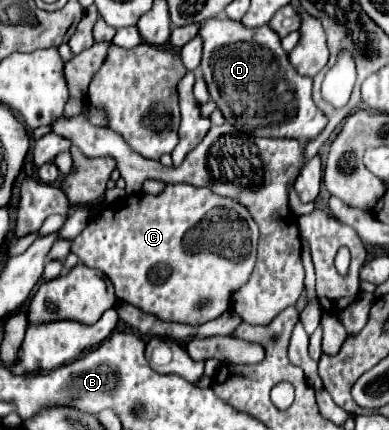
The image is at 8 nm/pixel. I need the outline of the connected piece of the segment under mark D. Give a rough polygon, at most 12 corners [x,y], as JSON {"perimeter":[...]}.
{"perimeter":[[210,18],[200,72],[244,134],[328,124],[270,26]]}

